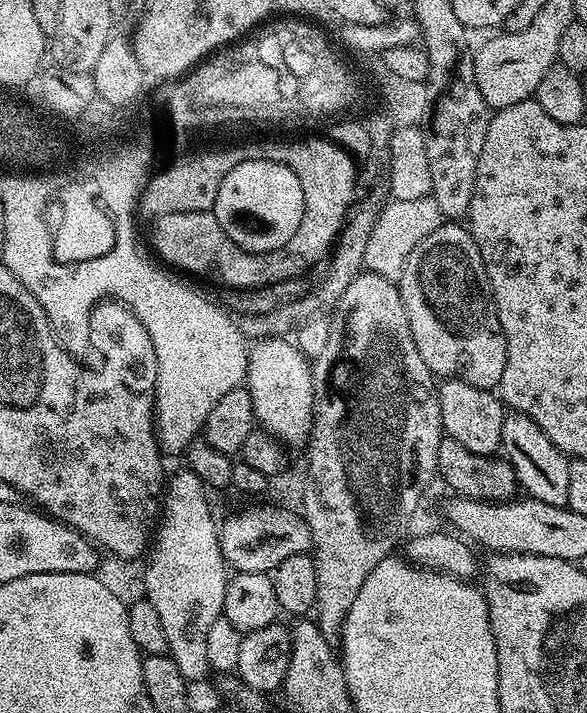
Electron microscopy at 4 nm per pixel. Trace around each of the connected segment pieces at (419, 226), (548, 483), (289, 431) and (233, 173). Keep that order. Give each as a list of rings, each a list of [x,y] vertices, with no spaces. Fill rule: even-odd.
[[[431,194],[409,200],[389,199],[378,214],[378,222],[374,222],[374,230],[370,230],[370,238],[364,247],[364,268],[387,280],[399,281],[406,258],[410,258],[410,250],[414,250],[414,246],[418,246],[426,234],[434,234],[441,223],[438,202]]]
[[[512,412],[505,415],[502,422],[502,442],[500,443],[503,455],[512,469],[516,472],[516,483],[524,488],[531,499],[546,502],[550,506],[565,506],[568,502],[570,490],[570,460],[564,453],[542,434],[542,426],[534,422],[529,416],[521,412]]]
[[[264,338],[257,348],[251,349],[248,357],[248,374],[246,387],[252,399],[252,409],[256,415],[256,424],[264,432],[275,438],[281,445],[303,445],[312,434],[312,403],[314,392],[312,390],[312,364],[304,356],[295,343],[288,338]]]
[[[244,160],[233,165],[222,179],[211,212],[218,218],[218,226],[242,250],[276,252],[294,238],[302,222],[302,182],[298,182],[294,170],[277,161]]]

